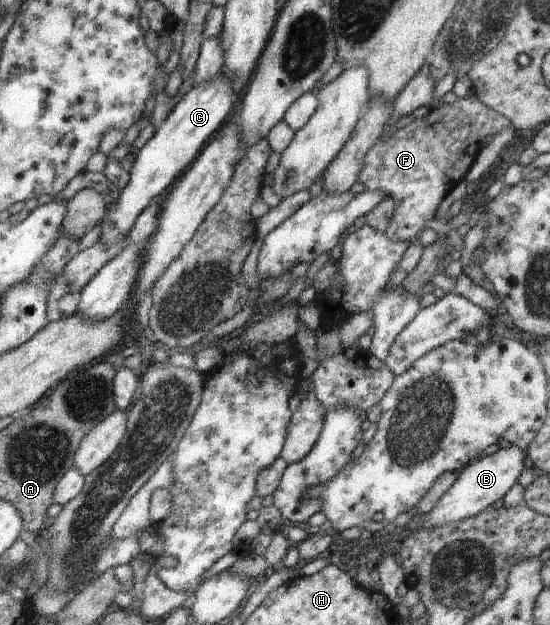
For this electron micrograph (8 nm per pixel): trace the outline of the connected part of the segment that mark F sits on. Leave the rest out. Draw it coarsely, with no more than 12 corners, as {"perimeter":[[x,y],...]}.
{"perimeter":[[465,97],[378,140],[357,176],[397,204],[410,243],[465,178],[513,128]]}

